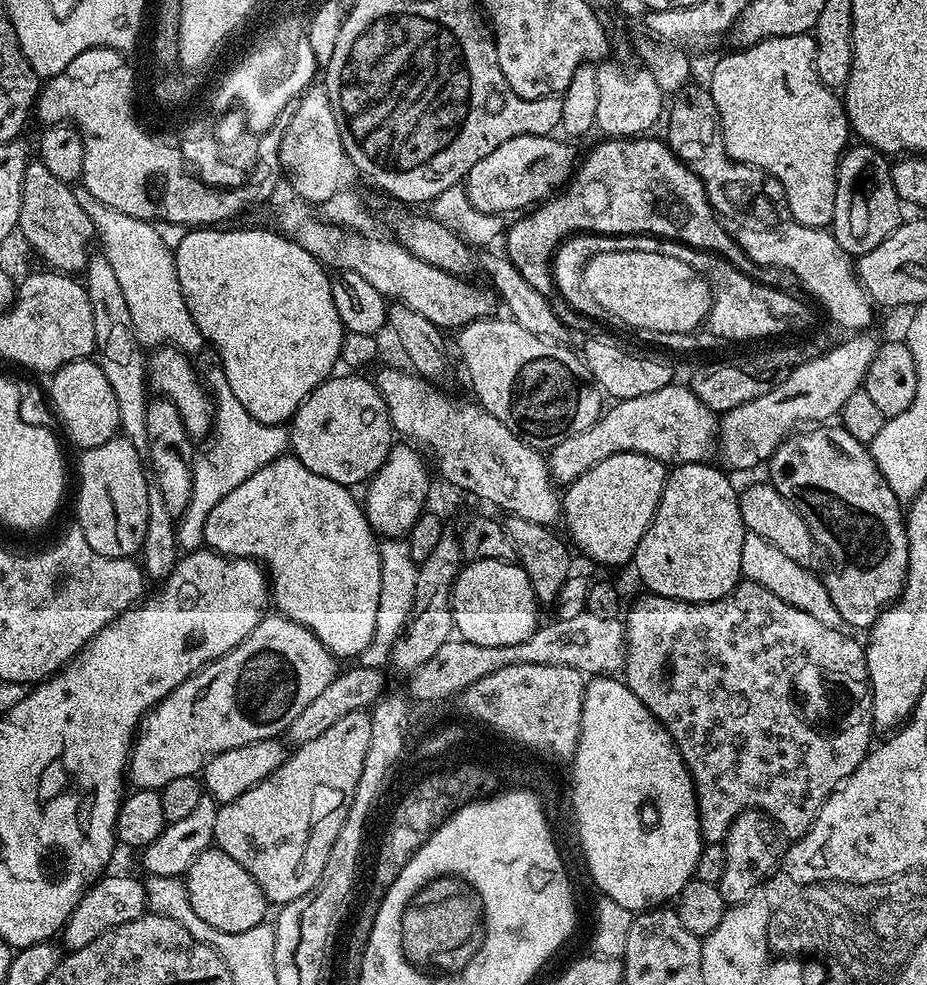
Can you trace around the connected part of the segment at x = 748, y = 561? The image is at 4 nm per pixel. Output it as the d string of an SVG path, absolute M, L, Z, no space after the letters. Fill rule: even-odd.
M745 535L742 546L742 566L740 567L743 579L753 580L755 584L766 586L770 594L778 594L782 602L794 606L798 610L806 610L813 618L818 618L831 628L837 627L838 617L834 610L834 602L830 602L830 594L826 590L823 579L819 575L810 574L809 569L798 566L798 562L790 562L782 550L778 550L761 536Z

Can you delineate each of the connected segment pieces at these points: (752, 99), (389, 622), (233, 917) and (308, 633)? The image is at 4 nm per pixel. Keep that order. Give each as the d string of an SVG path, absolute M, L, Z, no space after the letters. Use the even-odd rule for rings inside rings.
M812 34L803 36L779 36L763 40L757 44L747 45L740 52L732 52L729 56L724 56L712 68L712 77L706 81L706 87L712 93L716 113L720 116L720 129L724 135L724 145L726 154L731 160L737 160L743 164L748 164L753 170L767 172L774 177L784 188L783 203L788 204L787 215L793 220L797 220L802 226L807 228L828 228L834 218L834 198L836 197L836 175L840 169L840 157L844 155L849 147L850 125L848 115L844 109L844 101L833 89L828 88L818 78L816 69L816 37Z
M386 538L380 543L379 568L382 582L378 590L378 622L374 622L374 638L358 658L359 667L383 669L392 659L392 648L402 634L414 606L414 586L418 586L418 566L410 558L410 548L402 538Z
M218 847L207 848L189 866L186 875L183 877L184 885L190 898L190 906L194 906L194 914L203 918L210 926L217 930L226 930L230 934L242 934L252 927L265 923L264 916L270 911L270 905L258 882Z
M279 614L265 615L264 619L250 630L250 634L237 648L222 658L210 662L186 682L182 682L164 700L159 700L147 716L140 721L132 755L128 758L127 779L137 789L159 790L177 778L196 776L208 763L211 756L233 752L259 740L270 740L287 733L288 727L330 686L338 674L337 657L324 646L309 628L288 620Z

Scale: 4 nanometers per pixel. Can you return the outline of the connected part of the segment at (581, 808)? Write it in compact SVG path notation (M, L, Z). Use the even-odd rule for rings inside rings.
M603 674L591 677L584 686L584 701L582 702L582 722L580 723L580 737L576 747L576 755L571 757L572 764L572 812L580 823L580 848L584 851L584 860L588 863L588 872L592 880L601 888L607 899L618 902L618 906L626 906L634 914L646 912L650 908L659 908L675 901L676 895L696 875L698 858L704 849L704 835L700 832L700 815L698 814L698 802L692 776L688 772L686 762L678 750L676 741L666 730L666 726L630 690L623 679L612 674Z

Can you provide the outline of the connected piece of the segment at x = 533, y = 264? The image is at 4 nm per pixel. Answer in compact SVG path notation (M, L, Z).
M604 138L601 139L601 144L596 144L588 152L588 157L583 157L582 166L577 167L573 177L568 181L566 187L557 192L555 196L550 199L545 200L533 207L531 210L525 211L523 215L519 218L521 220L516 220L512 225L507 225L506 235L503 237L504 244L508 249L506 249L506 255L508 261L516 267L518 274L522 274L522 278L526 282L530 282L530 286L534 286L534 290L538 290L538 294L543 296L551 297L554 292L554 281L553 281L553 256L556 255L557 248L564 243L567 238L577 235L579 233L600 233L603 236L626 236L626 235L644 235L644 236L656 236L663 237L666 240L677 240L683 244L688 244L692 248L711 250L716 253L716 255L721 256L723 260L729 260L732 265L735 266L742 274L746 274L752 280L757 280L759 284L770 284L775 285L777 283L776 276L777 273L773 271L771 267L761 266L755 264L755 262L749 258L748 253L741 241L737 239L735 235L728 236L728 232L723 228L720 223L722 223L721 217L712 210L712 203L708 200L708 195L704 189L703 182L697 178L690 171L687 166L681 162L674 153L672 149L668 147L667 143L663 139L660 140L648 140L652 138Z

